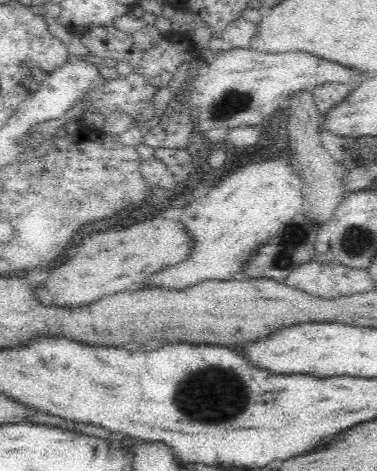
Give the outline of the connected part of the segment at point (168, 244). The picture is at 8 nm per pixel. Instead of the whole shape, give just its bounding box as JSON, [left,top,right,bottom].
[36,218,194,308]

